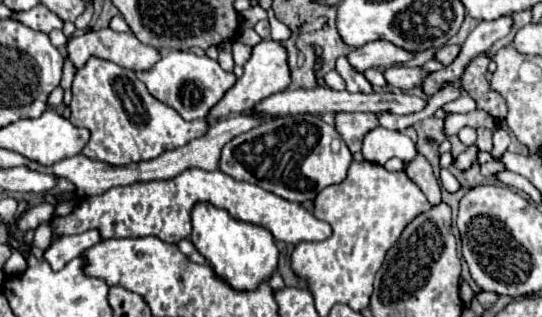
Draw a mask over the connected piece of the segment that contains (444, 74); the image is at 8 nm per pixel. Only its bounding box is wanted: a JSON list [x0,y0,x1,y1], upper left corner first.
[421,16,513,96]

